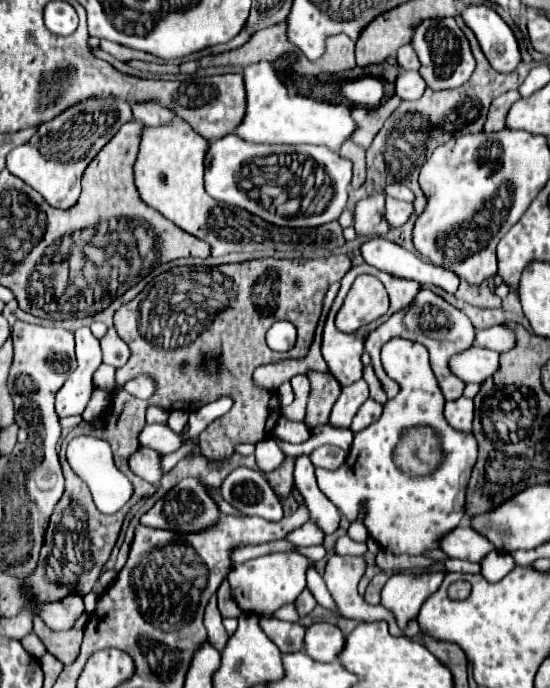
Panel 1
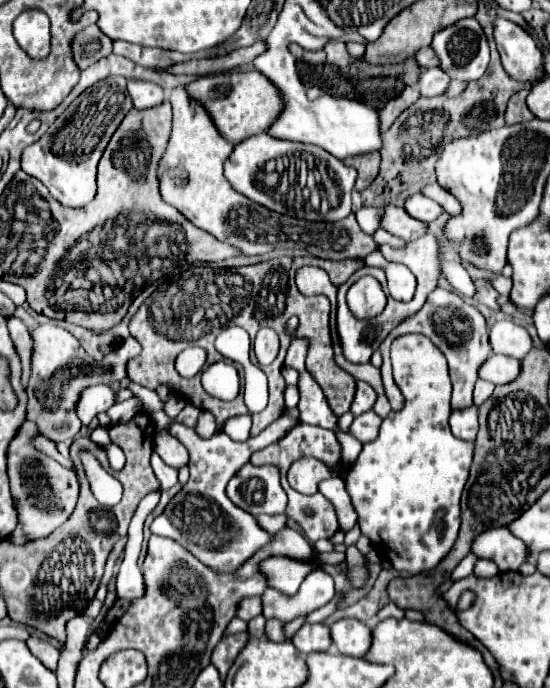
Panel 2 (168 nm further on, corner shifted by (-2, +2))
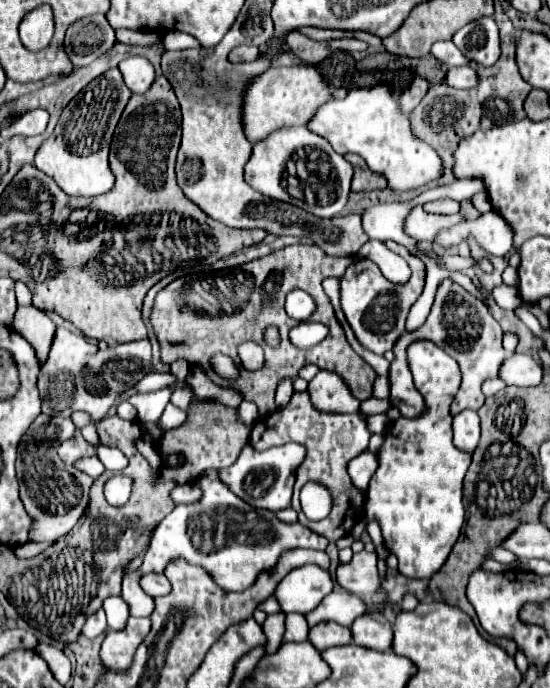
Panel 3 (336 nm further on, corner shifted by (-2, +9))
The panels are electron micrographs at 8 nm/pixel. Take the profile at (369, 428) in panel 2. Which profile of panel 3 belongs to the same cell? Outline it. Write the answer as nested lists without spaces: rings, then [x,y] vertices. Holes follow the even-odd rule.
[[[294,392],[290,402],[284,408],[276,408],[272,414],[260,416],[258,422],[252,426],[252,434],[250,434],[250,444],[256,450],[268,450],[272,446],[282,446],[286,442],[300,442],[308,448],[308,456],[304,460],[304,464],[298,468],[296,474],[296,486],[294,486],[294,500],[292,500],[292,508],[298,512],[298,522],[312,528],[314,532],[328,536],[330,542],[336,542],[338,538],[350,534],[352,526],[364,516],[364,490],[356,488],[348,476],[348,462],[362,454],[368,448],[368,440],[370,440],[370,432],[366,430],[366,422],[362,420],[360,414],[330,414],[330,412],[320,412],[314,408],[314,404],[310,402],[308,392]],[[308,480],[324,480],[324,484],[328,484],[328,488],[332,488],[332,496],[336,500],[336,504],[332,506],[332,512],[328,518],[320,520],[320,522],[310,522],[304,520],[304,514],[298,510],[298,494],[300,488],[308,482]]]

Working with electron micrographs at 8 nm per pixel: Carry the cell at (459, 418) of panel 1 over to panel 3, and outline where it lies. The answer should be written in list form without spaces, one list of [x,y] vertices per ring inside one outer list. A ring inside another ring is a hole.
[[[464,410],[464,412],[456,414],[454,422],[452,422],[452,430],[454,430],[456,448],[472,454],[476,450],[476,446],[478,446],[478,440],[480,440],[478,412]]]

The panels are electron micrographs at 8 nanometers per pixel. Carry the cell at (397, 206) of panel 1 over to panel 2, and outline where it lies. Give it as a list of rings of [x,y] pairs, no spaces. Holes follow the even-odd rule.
[[[416,193],[416,195],[410,195],[406,201],[404,201],[404,209],[410,217],[418,219],[418,221],[434,221],[440,213],[442,213],[442,207],[438,203],[434,203],[432,199]]]

